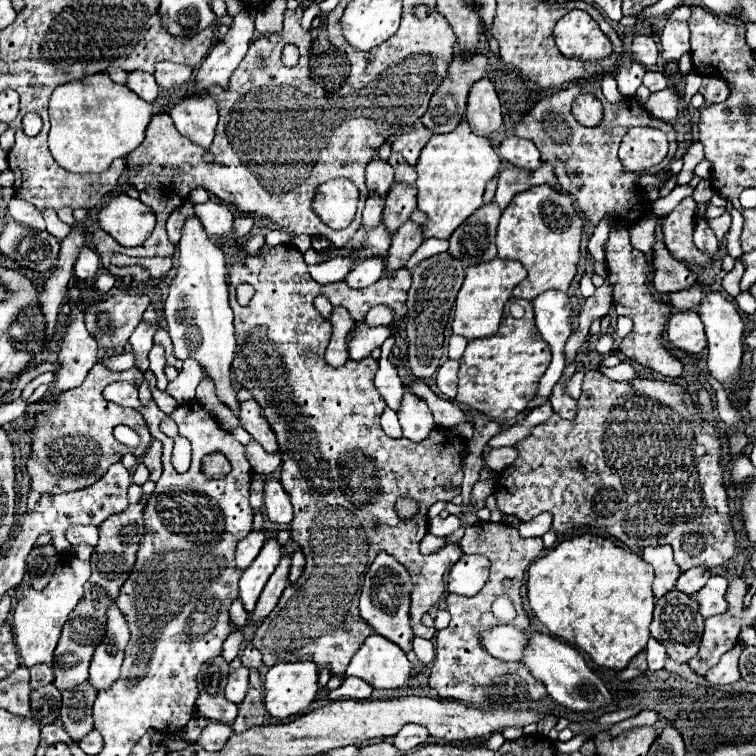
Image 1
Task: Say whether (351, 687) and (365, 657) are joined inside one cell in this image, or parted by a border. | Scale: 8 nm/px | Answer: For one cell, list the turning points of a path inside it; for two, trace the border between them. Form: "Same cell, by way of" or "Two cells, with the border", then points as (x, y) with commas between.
Two cells, with the border (336, 689), (349, 676), (362, 678), (362, 680), (368, 682), (375, 689)

